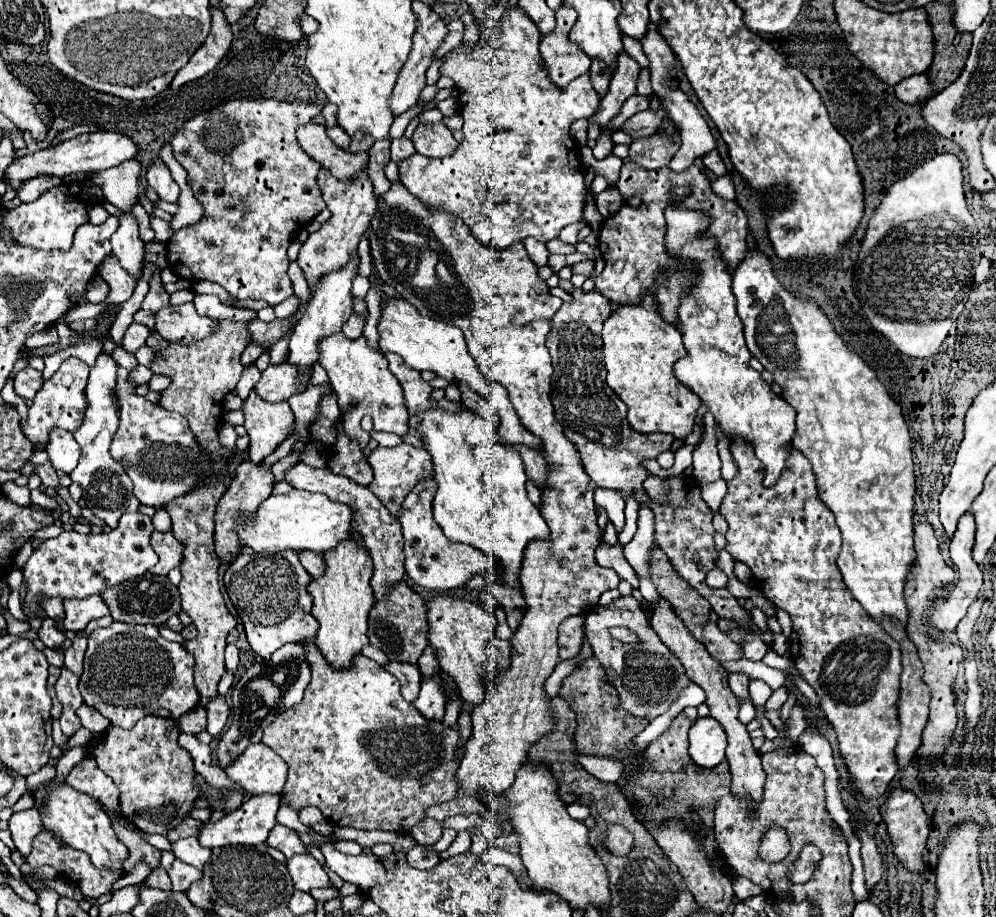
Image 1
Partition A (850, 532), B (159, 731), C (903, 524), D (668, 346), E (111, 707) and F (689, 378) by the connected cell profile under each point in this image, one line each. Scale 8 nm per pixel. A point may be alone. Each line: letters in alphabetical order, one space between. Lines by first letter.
A C
B
D
E
F

